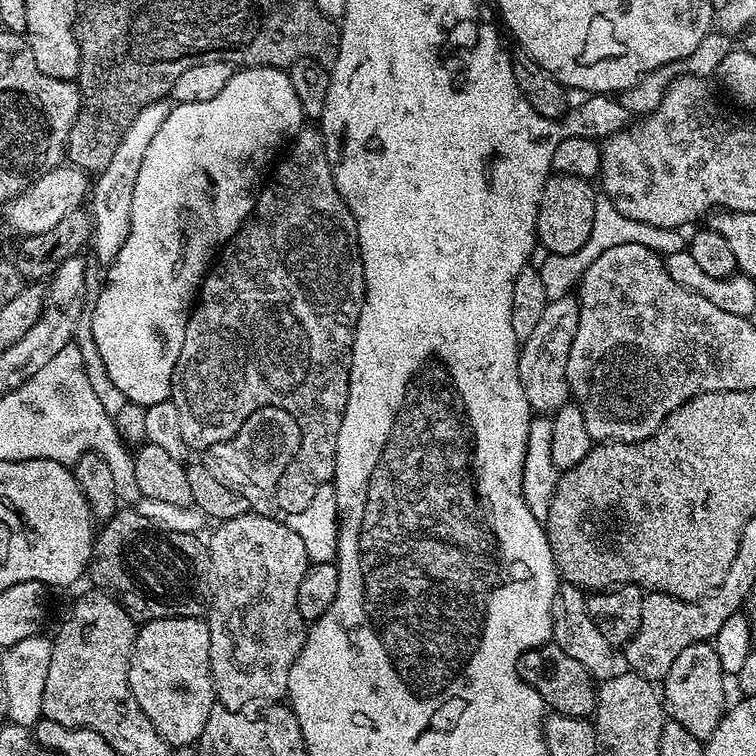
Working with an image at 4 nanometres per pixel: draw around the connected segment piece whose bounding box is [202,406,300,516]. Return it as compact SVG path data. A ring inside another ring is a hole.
M266 406L254 410L254 414L250 414L250 418L242 422L234 438L203 449L202 463L206 470L210 470L210 474L214 474L214 478L218 478L218 482L222 482L222 486L238 490L238 494L246 498L251 511L270 516L277 511L278 482L299 445L300 427L295 418L286 410Z

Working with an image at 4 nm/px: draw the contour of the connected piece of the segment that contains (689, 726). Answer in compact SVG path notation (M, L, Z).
M711 643L686 646L686 650L674 658L674 666L670 666L662 681L662 703L667 719L678 722L678 726L694 734L694 738L707 742L714 730L718 730L718 722L726 711L724 679L726 673Z

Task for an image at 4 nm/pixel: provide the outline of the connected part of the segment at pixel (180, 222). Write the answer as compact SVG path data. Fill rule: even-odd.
M240 68L233 71L230 82L226 82L226 87L222 89L222 94L218 94L218 98L210 98L210 102L176 104L170 108L168 117L151 139L150 146L143 155L142 166L138 171L138 182L134 182L134 202L130 206L130 234L126 234L126 242L122 242L122 250L118 250L118 254L107 267L106 282L98 294L94 310L91 309L90 312L93 336L96 347L100 351L100 357L114 386L125 394L127 403L140 404L145 409L154 406L154 402L162 402L171 397L174 366L177 365L178 354L182 354L182 344L186 342L186 326L199 297L200 287L208 275L208 269L215 261L220 247L227 244L235 236L236 231L244 225L244 221L252 215L252 210L256 207L258 189L262 184L260 175L263 174L264 167L268 163L269 165L273 163L272 155L276 151L279 153L286 142L291 141L296 133L305 127L305 124L306 117L302 110L302 102L298 102L298 94L294 94L294 86L290 86L288 73L282 68Z

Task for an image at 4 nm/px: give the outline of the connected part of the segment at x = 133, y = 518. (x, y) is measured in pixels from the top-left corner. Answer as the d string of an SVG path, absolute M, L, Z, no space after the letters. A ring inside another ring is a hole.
M132 506L116 511L110 519L103 521L101 528L104 529L95 533L92 542L92 559L88 562L87 575L92 576L96 583L93 585L99 591L115 598L133 620L143 622L175 616L205 615L212 598L212 579L208 545L199 535L155 531Z

